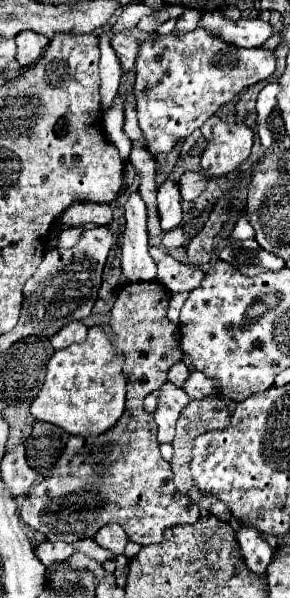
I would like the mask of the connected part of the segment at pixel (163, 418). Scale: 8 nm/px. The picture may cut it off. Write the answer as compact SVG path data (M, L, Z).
M166 381L158 389L158 407L154 411L154 421L158 425L158 443L166 443L174 439L174 427L180 417L182 407L190 401L190 397L178 389L174 383Z

